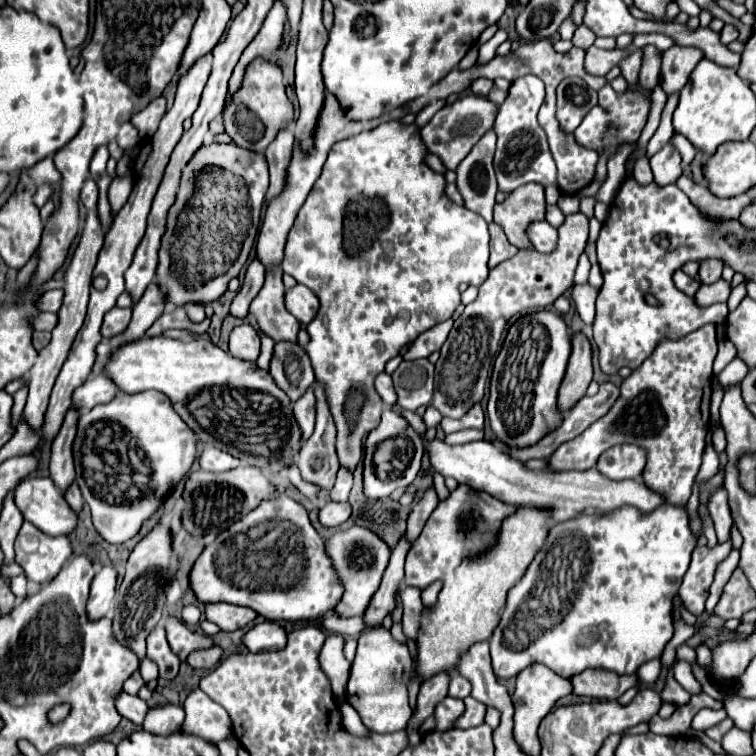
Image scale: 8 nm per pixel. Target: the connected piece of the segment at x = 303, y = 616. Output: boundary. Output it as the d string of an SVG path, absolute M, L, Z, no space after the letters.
M287 496L263 502L243 520L221 532L195 562L191 570L191 588L203 604L229 602L249 606L267 620L317 620L331 612L343 596L341 580L337 580L337 572L333 572L333 560L329 560L325 542L309 524L307 510Z

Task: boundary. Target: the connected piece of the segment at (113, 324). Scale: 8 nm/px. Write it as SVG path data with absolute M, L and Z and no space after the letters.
M111 308L107 314L105 314L105 320L103 320L103 326L101 326L101 336L103 338L111 338L119 332L123 332L127 328L131 320L131 308Z

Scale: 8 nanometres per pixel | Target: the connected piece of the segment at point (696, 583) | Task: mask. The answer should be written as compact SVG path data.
M730 539L713 548L695 546L689 570L683 576L683 584L679 588L679 596L693 616L701 616L705 612L705 600L709 596L709 586L715 578L715 570L729 556L731 550Z

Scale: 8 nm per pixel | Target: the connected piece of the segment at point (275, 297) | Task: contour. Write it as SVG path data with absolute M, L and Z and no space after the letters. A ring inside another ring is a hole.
M277 268L265 276L265 284L259 292L259 296L253 300L249 314L255 316L261 330L269 334L275 342L279 340L293 340L299 332L299 320L289 314L283 306L283 294L285 286L281 282L283 270Z

